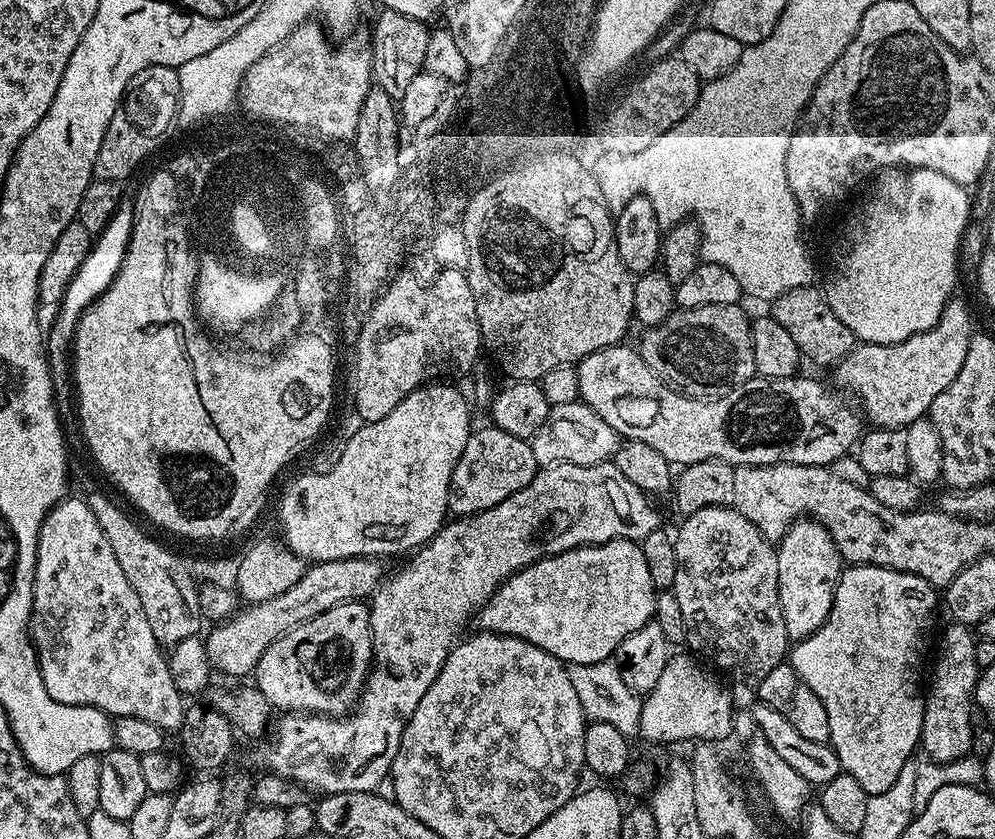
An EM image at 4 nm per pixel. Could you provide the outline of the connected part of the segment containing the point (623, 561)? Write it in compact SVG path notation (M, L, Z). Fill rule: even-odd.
M610 541L547 556L520 572L513 572L511 581L501 584L488 598L482 616L488 619L487 631L522 638L546 650L546 654L559 656L565 666L597 664L615 657L616 648L634 630L653 623L657 595L658 589L650 582L650 570L646 570L646 558L640 552L639 543Z

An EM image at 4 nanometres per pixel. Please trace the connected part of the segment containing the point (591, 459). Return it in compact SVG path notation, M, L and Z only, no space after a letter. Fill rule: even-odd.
M583 402L574 404L554 404L548 409L548 417L542 426L530 437L537 465L573 464L574 466L594 466L611 461L616 455L618 437L616 431L594 410Z

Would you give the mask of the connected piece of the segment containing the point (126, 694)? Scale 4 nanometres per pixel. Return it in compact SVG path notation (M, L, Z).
M65 498L55 504L48 512L48 517L42 522L38 534L38 550L36 551L36 569L34 570L34 590L32 591L32 618L30 635L40 662L42 682L46 686L46 694L59 704L71 704L81 708L97 708L107 712L109 716L133 716L144 718L146 722L154 722L166 734L179 733L183 726L185 697L174 686L174 678L168 669L168 657L165 649L154 638L154 630L150 630L150 622L146 622L146 610L142 610L142 602L138 602L138 594L134 594L134 586L126 582L126 574L122 574L122 566L118 566L118 558L114 558L114 550L110 542L106 542L106 534L102 526L98 526L98 518L90 510L87 499L71 500Z

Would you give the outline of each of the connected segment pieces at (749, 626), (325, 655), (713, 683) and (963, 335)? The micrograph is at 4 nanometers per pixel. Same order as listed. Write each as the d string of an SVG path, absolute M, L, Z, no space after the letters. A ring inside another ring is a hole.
M732 506L698 510L698 514L685 516L679 522L681 523L680 529L674 532L678 574L674 574L674 586L671 591L678 598L678 607L682 609L682 622L686 622L684 644L687 647L692 647L693 649L689 649L697 657L703 658L705 661L713 660L722 671L729 672L738 683L759 686L762 678L766 678L766 674L770 674L770 670L774 670L779 664L785 663L790 652L790 641L786 634L786 618L782 618L782 602L778 598L778 558L773 541L766 539L758 530L758 526L754 526L754 522L750 522L750 518L746 518Z
M358 600L335 604L330 610L302 622L280 636L262 654L254 673L254 687L262 690L273 709L318 716L347 716L361 703L364 684L372 671L372 631L369 605Z
M669 655L666 670L652 692L643 697L640 705L639 735L652 744L680 744L683 740L696 742L717 742L733 735L732 696L715 680L708 676L695 655Z
M949 299L940 321L930 330L914 334L900 344L857 343L847 358L835 365L837 382L849 384L860 395L859 407L866 413L869 425L907 428L921 419L934 398L958 378L958 370L962 370L962 362L966 362L966 350L970 350L974 325L967 306L956 299Z

